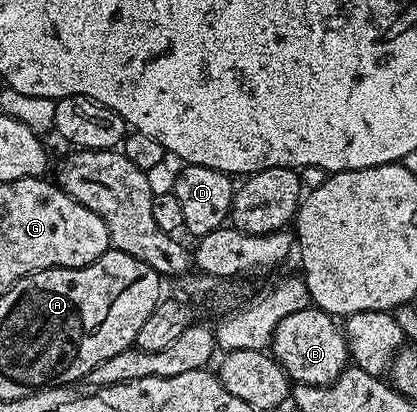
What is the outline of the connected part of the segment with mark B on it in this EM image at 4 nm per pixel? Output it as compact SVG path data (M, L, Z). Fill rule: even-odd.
M311 305L300 309L300 313L284 317L284 321L276 325L269 350L294 383L326 387L348 366L350 350L346 347L346 337L343 328L334 323L337 323L335 316Z

